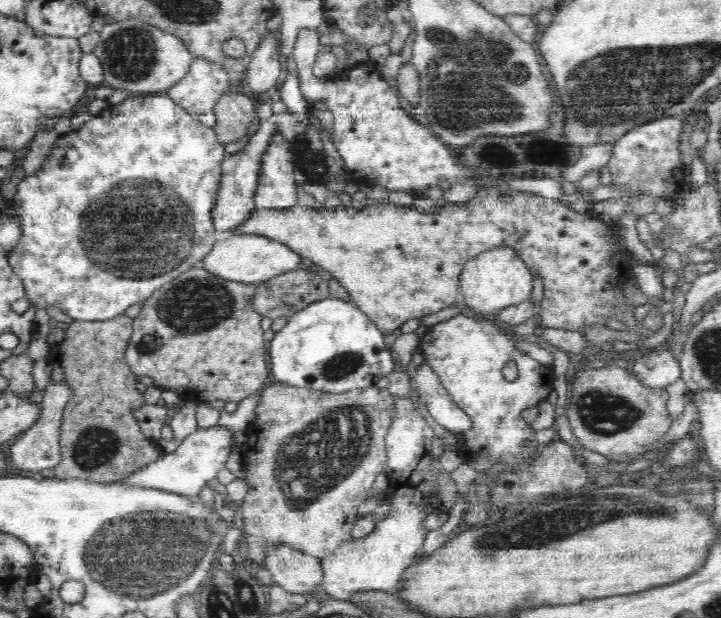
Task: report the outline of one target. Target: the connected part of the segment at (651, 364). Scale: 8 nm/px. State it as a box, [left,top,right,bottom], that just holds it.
[629,343,681,388]

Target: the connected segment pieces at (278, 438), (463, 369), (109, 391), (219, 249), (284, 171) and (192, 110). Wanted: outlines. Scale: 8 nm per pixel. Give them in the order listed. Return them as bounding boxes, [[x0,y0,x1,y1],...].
[[239,382,396,568],[418,311,554,470],[48,314,164,481],[202,233,302,283],[254,140,298,209],[164,58,230,128]]

